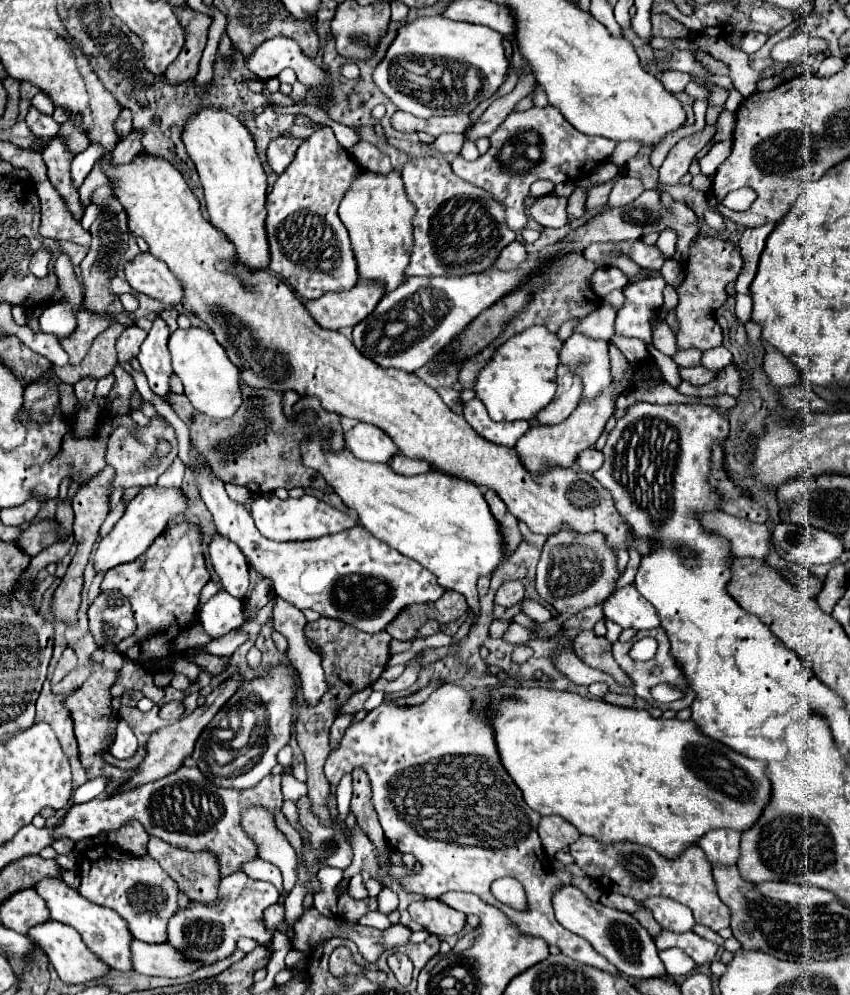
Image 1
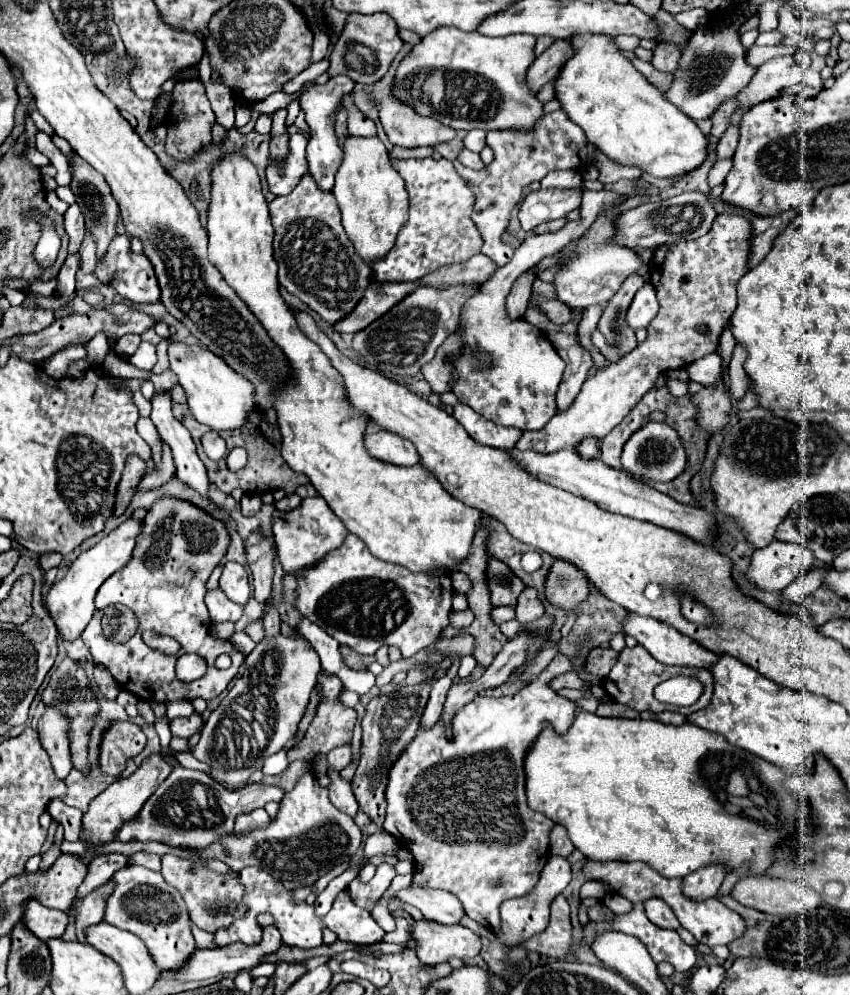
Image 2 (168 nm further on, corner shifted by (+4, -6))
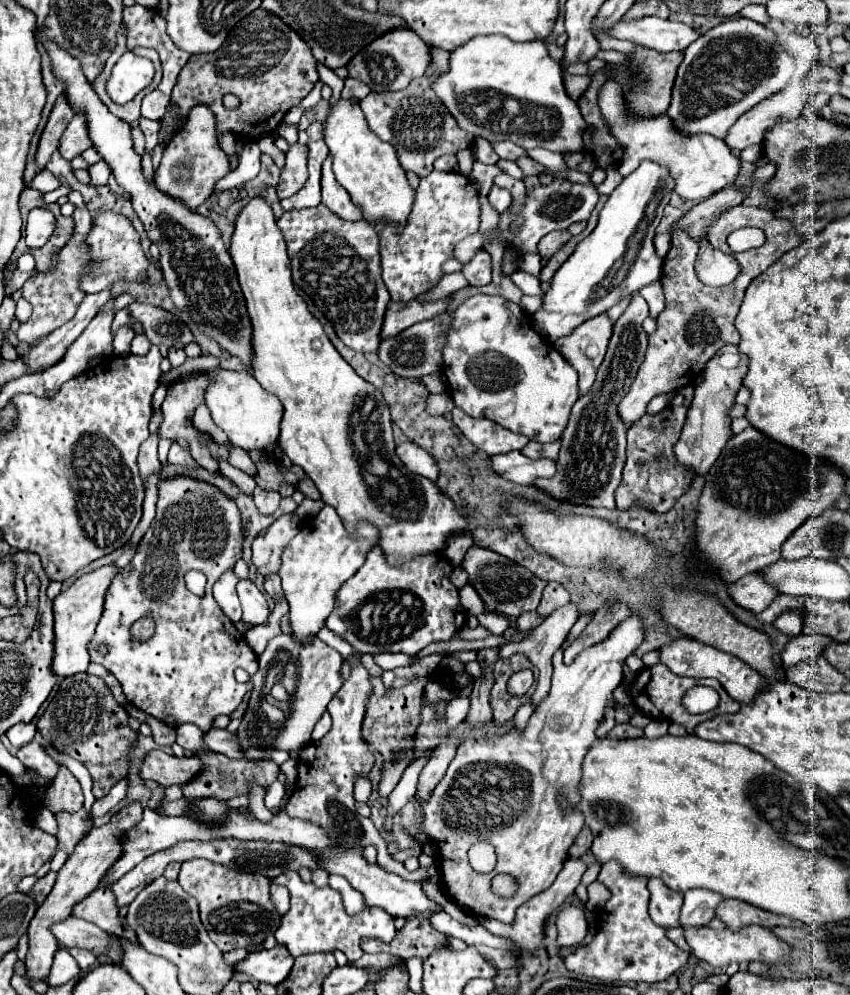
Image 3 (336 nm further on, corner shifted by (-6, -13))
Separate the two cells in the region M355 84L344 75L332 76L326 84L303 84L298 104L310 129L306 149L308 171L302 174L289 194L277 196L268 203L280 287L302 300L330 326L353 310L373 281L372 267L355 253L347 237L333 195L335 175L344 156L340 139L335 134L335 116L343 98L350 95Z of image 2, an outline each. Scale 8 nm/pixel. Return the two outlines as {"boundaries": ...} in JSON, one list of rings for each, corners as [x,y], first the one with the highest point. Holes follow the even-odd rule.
{"boundaries":[[[[344,75],[332,76],[326,84],[304,83],[303,92],[299,96],[299,107],[305,113],[310,129],[306,149],[308,172],[311,172],[315,182],[325,191],[333,191],[335,175],[344,156],[340,139],[335,134],[335,116],[342,106],[343,98],[350,95],[355,84],[355,81]]],[[[305,171],[289,194],[277,196],[268,207],[274,228],[272,246],[280,287],[333,325],[353,310],[373,281],[372,267],[355,253],[343,228],[333,191],[323,190],[311,172]]]]}

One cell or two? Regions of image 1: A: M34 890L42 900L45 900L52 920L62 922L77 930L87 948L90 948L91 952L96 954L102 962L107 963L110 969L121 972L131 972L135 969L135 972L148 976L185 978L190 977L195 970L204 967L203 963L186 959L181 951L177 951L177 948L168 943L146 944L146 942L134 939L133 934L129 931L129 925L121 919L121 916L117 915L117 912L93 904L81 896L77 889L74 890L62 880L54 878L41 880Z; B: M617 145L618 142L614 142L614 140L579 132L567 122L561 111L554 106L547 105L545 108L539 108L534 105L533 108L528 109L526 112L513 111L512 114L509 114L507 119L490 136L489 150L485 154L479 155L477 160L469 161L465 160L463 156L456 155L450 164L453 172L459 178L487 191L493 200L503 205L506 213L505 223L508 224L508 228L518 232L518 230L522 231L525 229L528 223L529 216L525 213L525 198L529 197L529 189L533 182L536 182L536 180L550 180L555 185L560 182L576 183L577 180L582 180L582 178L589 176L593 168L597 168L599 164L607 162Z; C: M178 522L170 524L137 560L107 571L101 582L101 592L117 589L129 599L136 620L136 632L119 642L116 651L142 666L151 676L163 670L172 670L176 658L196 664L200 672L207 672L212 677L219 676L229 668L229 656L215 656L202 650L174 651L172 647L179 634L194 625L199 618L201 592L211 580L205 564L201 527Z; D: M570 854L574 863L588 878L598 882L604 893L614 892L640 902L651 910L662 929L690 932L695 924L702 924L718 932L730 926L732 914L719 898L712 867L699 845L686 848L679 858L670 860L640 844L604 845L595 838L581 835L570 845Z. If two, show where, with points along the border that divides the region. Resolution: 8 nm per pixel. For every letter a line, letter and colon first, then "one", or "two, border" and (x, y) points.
A: two, border (134, 939), (130, 943), (133, 968)
B: one
C: one
D: two, border (640, 903), (651, 895), (671, 897), (689, 908), (696, 923)

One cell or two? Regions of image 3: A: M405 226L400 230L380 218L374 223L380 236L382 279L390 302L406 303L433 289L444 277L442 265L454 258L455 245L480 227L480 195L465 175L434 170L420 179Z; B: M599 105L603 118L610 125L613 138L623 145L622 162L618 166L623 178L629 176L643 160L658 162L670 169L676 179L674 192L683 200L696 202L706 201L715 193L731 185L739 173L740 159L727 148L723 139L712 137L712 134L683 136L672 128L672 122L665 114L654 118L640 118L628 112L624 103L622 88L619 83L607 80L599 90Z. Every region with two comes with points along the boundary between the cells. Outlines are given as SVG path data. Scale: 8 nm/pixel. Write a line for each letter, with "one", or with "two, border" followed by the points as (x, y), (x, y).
A: one
B: one

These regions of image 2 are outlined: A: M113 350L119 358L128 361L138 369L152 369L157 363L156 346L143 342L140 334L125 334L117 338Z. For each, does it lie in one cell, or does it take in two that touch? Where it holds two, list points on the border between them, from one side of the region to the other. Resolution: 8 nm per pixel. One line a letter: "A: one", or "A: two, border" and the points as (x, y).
A: two, border (141, 340), (136, 350), (128, 358), (128, 361)

